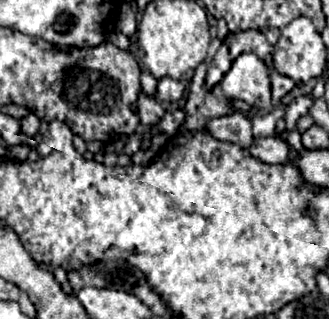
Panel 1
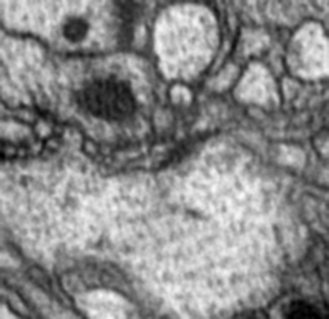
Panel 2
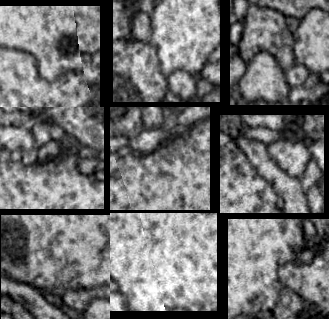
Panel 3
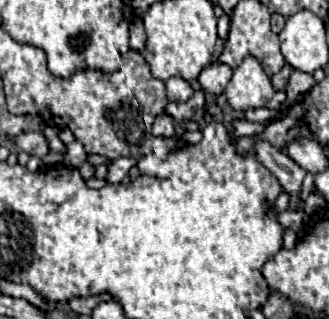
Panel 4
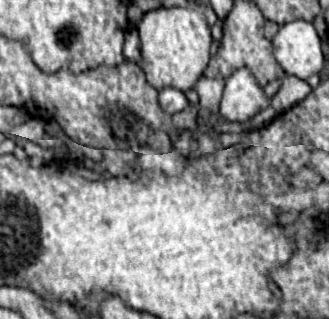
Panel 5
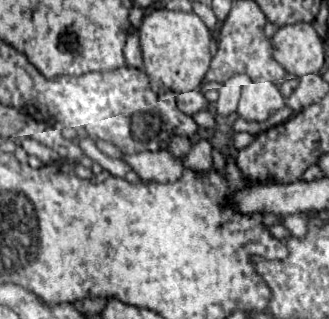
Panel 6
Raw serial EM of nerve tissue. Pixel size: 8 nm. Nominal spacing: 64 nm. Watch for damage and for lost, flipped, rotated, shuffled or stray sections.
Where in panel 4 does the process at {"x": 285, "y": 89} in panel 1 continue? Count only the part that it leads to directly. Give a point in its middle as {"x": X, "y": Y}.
{"x": 280, "y": 81}

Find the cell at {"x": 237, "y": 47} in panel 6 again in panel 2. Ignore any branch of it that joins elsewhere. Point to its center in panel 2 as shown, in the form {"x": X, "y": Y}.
{"x": 253, "y": 42}

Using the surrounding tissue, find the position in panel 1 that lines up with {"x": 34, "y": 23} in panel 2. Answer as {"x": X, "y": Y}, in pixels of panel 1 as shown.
{"x": 23, "y": 20}

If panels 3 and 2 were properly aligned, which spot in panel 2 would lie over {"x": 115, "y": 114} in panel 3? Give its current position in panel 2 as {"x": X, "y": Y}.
{"x": 127, "y": 125}

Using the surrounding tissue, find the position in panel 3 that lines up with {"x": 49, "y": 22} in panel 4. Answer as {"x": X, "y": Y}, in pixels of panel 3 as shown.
{"x": 37, "y": 28}

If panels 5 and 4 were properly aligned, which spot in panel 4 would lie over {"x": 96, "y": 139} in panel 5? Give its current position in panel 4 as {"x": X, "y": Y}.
{"x": 110, "y": 147}

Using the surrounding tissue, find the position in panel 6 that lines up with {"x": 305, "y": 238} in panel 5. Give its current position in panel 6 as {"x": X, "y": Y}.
{"x": 304, "y": 236}

